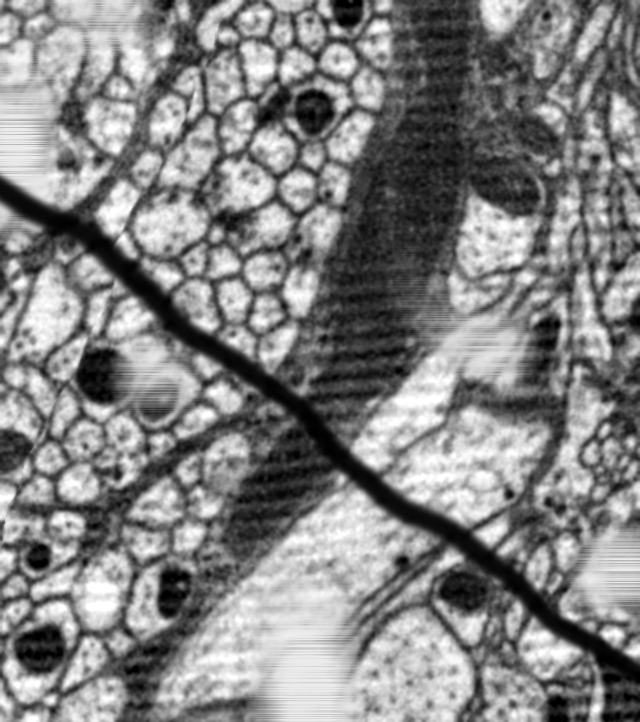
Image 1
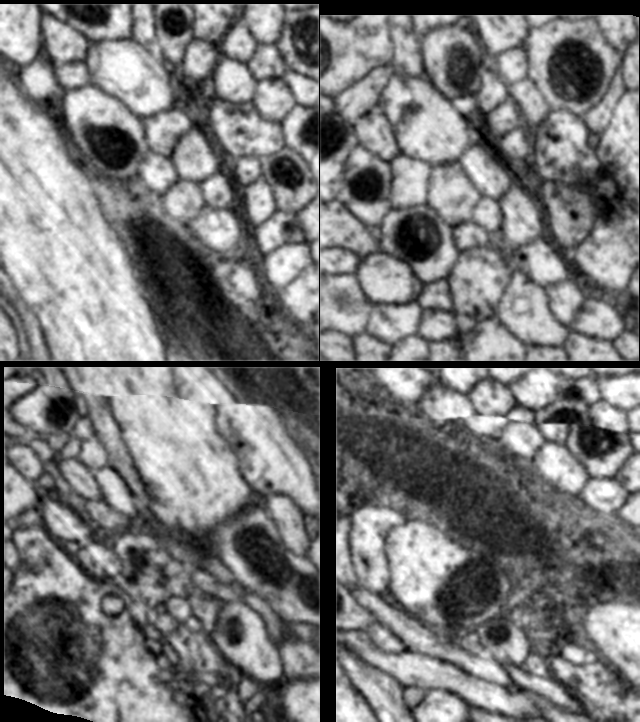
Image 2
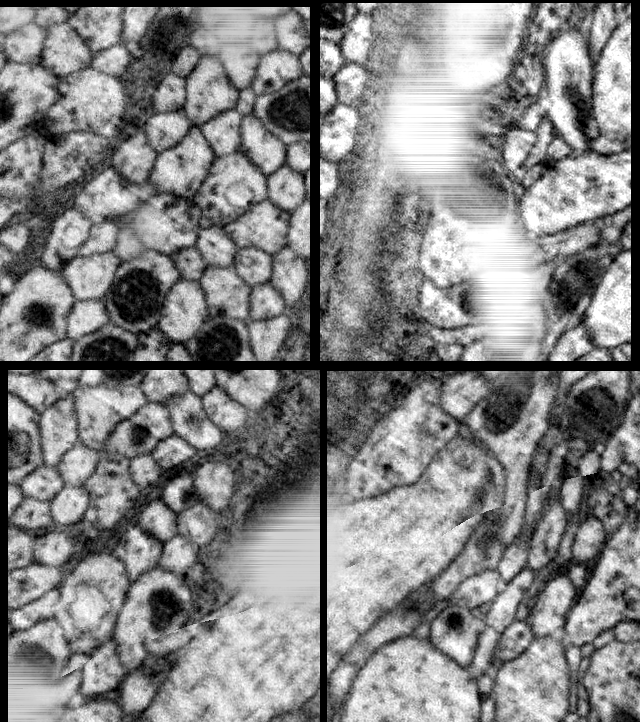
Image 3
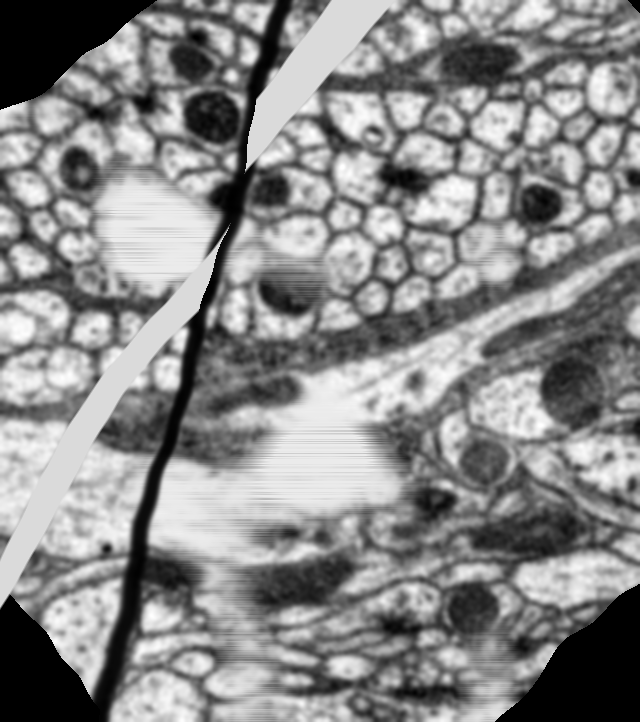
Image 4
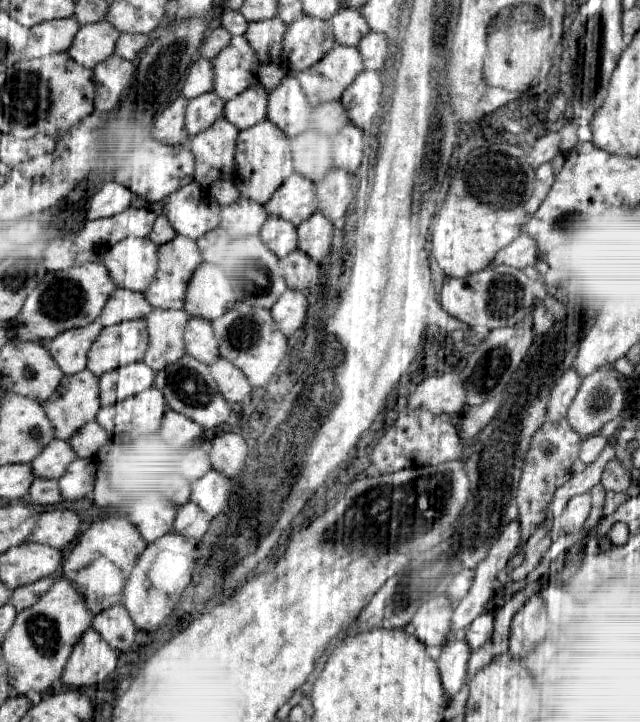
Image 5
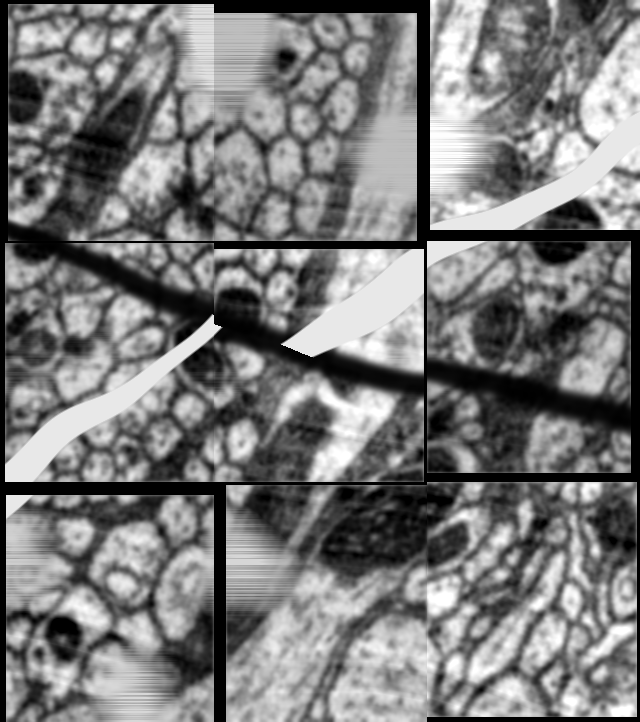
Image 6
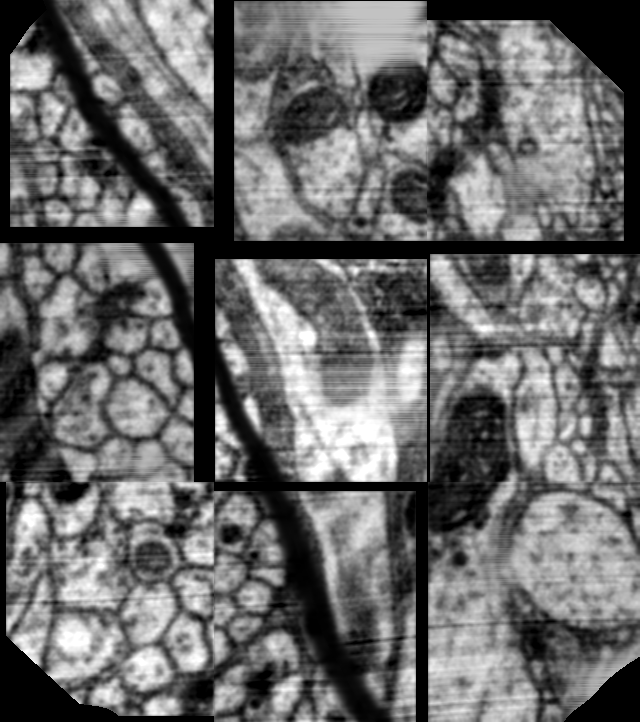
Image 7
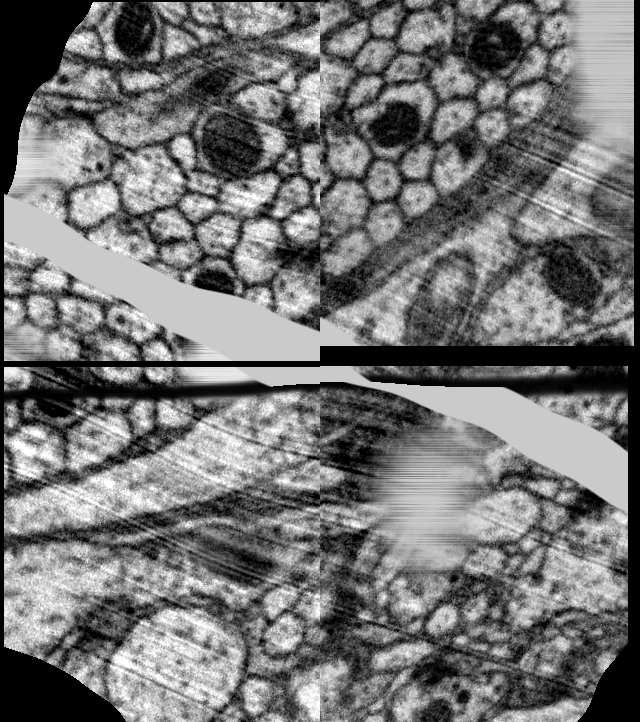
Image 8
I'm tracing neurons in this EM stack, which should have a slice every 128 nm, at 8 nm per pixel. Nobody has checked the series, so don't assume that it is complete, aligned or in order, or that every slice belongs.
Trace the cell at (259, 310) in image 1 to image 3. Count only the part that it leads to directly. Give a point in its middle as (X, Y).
(267, 302)

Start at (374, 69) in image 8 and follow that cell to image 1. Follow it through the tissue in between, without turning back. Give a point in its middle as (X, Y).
(150, 167)

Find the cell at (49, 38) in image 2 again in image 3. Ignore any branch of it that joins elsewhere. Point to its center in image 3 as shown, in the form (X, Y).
(104, 671)

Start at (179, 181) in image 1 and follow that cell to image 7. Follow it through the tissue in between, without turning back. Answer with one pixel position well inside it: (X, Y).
(90, 267)

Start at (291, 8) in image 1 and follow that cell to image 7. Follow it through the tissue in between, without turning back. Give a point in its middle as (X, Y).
(32, 69)

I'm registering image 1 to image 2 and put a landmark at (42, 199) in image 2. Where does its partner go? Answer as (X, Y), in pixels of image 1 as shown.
(247, 631)

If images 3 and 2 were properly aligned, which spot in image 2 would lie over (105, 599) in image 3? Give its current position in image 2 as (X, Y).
(142, 98)

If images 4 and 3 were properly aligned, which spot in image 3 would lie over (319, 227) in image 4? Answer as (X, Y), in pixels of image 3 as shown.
(188, 285)

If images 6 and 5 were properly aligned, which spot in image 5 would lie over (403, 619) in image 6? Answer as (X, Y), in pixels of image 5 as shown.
(385, 626)

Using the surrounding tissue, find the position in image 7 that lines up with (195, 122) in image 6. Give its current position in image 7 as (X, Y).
(68, 262)

